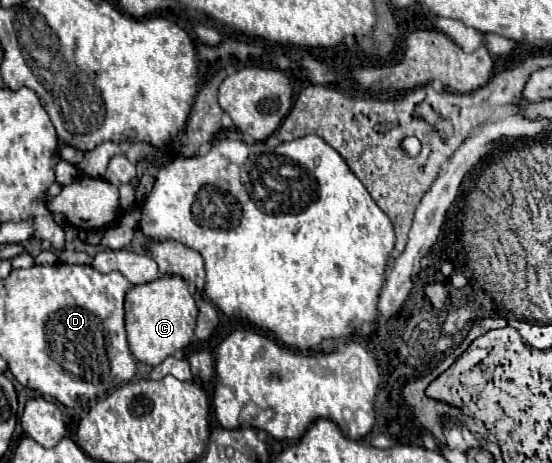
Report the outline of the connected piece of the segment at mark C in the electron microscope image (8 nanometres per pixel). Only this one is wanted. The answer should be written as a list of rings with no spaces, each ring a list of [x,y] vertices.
[[[164,275],[156,281],[132,285],[124,301],[128,345],[134,357],[148,365],[158,365],[168,355],[190,345],[196,327],[196,303],[186,287],[186,281],[178,275]]]

